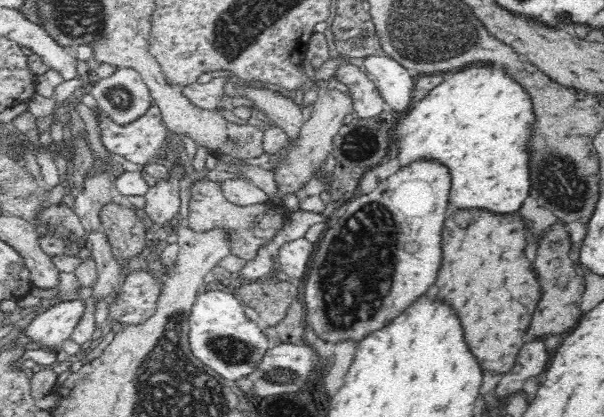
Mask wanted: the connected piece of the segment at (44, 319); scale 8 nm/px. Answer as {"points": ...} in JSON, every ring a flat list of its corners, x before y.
{"points":[[62,300,35,316,21,335,26,336,27,342,42,345,43,349,58,350,69,339,82,311,84,304,81,300]]}

